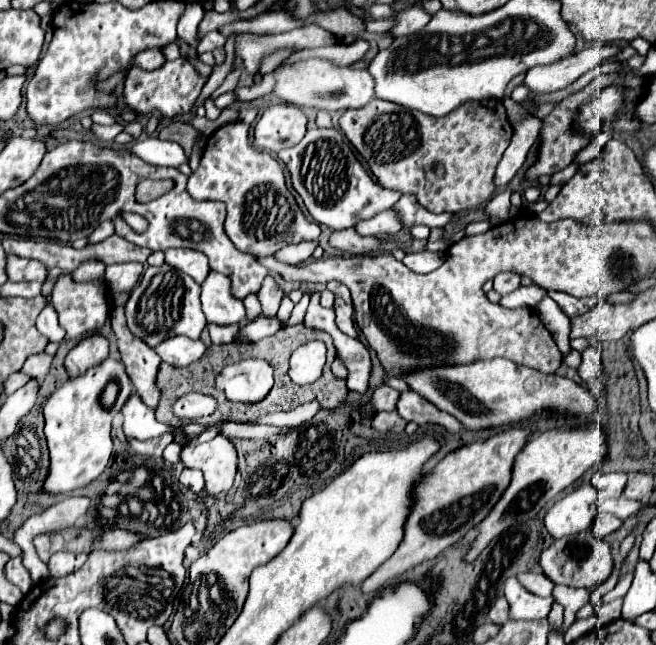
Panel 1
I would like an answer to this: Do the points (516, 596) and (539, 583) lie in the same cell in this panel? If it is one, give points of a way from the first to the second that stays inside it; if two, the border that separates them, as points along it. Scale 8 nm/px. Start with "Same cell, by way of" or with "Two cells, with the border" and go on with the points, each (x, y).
Two cells, with the border (516, 577), (518, 583), (521, 583), (521, 586), (523, 588), (526, 588), (526, 591), (532, 592), (534, 595), (537, 596), (552, 597)

